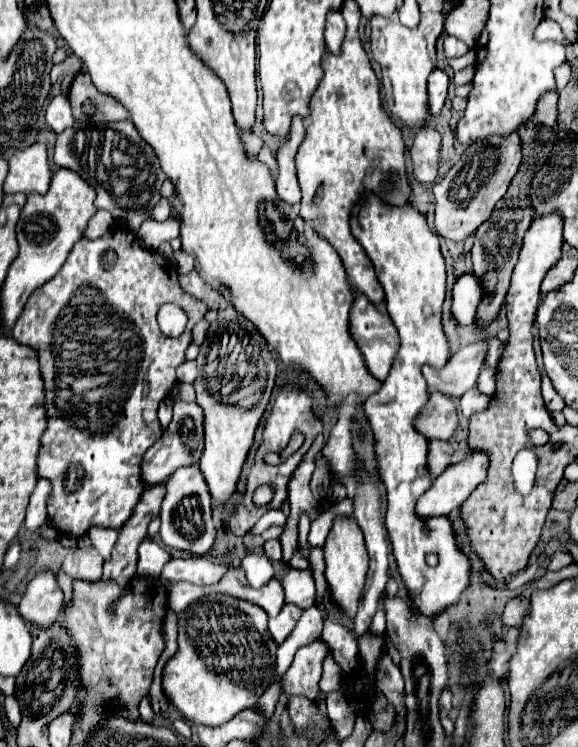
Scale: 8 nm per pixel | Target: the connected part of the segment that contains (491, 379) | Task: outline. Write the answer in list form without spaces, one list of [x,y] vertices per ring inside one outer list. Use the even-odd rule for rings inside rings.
[[[487,365],[481,370],[476,386],[482,394],[487,394],[491,397],[494,395],[496,389],[495,375],[496,369]]]

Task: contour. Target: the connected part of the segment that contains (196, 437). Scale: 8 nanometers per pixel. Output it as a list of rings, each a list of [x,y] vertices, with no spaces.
[[[175,402],[171,424],[163,432],[161,440],[157,440],[157,444],[153,444],[153,448],[149,448],[149,452],[145,454],[145,460],[141,464],[141,474],[143,474],[145,484],[147,486],[161,484],[177,468],[197,464],[201,458],[201,452],[203,452],[203,412],[201,412],[201,408],[195,402],[191,402],[191,404]]]

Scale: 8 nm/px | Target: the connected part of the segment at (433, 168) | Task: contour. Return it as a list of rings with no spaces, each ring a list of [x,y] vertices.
[[[423,128],[415,136],[409,156],[413,160],[413,176],[425,186],[433,186],[439,178],[439,162],[441,162],[441,136],[435,128]]]

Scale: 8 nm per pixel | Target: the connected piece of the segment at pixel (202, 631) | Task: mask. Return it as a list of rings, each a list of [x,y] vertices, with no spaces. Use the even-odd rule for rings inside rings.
[[[211,594],[193,602],[187,610],[179,612],[179,648],[167,662],[163,672],[163,690],[179,712],[195,724],[221,726],[237,712],[253,708],[263,692],[275,680],[275,652],[277,644],[267,628],[267,614],[263,608],[237,600],[227,594]]]

